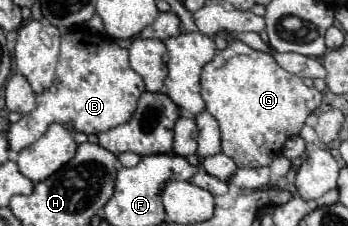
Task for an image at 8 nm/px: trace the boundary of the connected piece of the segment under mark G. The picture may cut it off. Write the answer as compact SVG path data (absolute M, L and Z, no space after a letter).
M231 41L227 49L217 51L215 57L203 67L201 73L201 97L205 99L207 111L217 119L221 127L223 153L231 157L239 169L243 167L265 167L281 155L285 141L291 135L299 135L305 117L321 105L321 93L315 87L307 87L297 75L281 69L273 57L255 51L243 41Z

